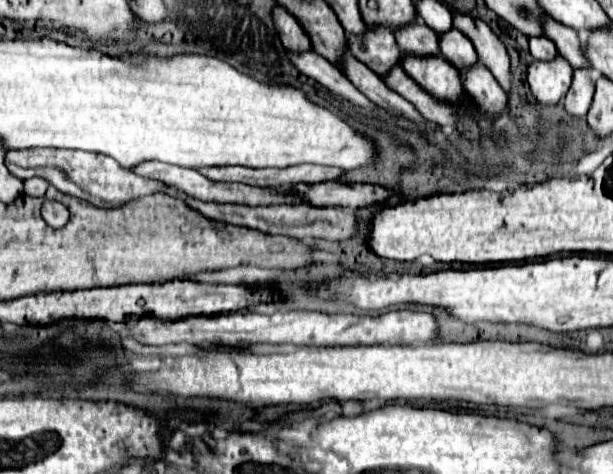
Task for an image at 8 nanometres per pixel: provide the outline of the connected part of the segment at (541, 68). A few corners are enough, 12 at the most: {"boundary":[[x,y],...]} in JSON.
{"boundary":[[558,55],[528,65],[528,85],[540,103],[564,99],[572,67]]}

